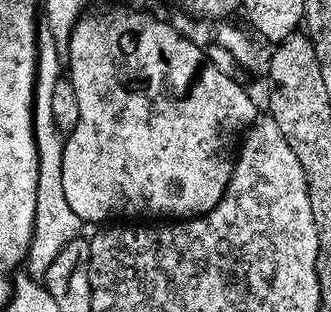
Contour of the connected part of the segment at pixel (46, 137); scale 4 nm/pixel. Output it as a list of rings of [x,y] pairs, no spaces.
[[[47,26],[41,27],[36,41],[36,99],[32,111],[32,125],[36,131],[36,149],[40,165],[38,166],[38,190],[34,206],[34,230],[32,241],[28,243],[26,257],[27,275],[42,278],[46,270],[58,258],[62,246],[66,242],[77,239],[81,235],[82,222],[74,210],[70,210],[70,202],[66,202],[66,193],[62,187],[62,150],[65,137],[60,127],[54,122],[54,110],[50,110],[50,97],[54,95],[54,82],[62,79],[62,49],[55,44],[54,35]]]

